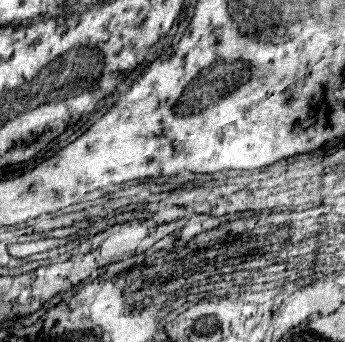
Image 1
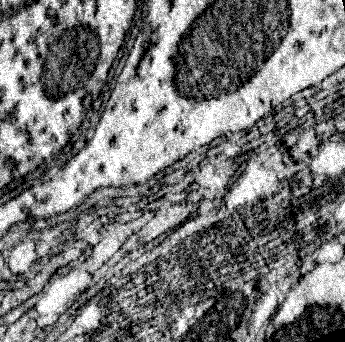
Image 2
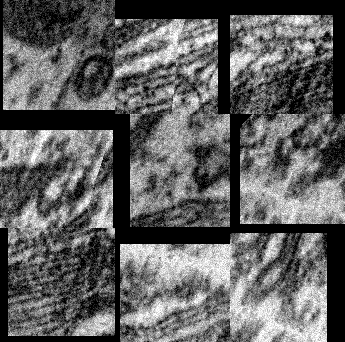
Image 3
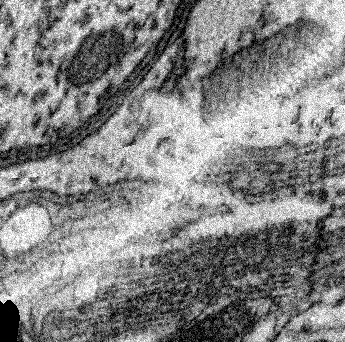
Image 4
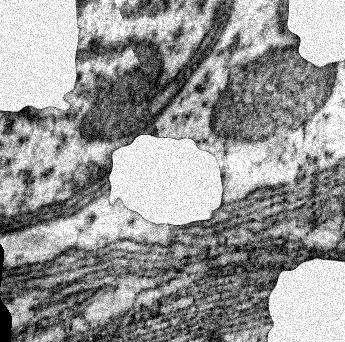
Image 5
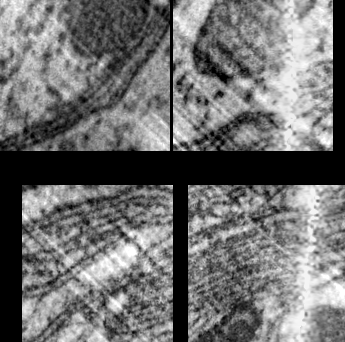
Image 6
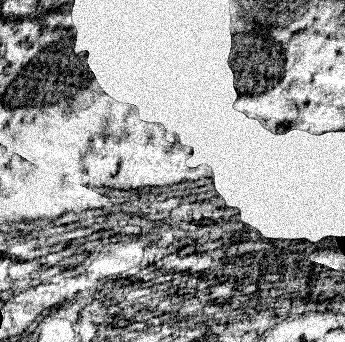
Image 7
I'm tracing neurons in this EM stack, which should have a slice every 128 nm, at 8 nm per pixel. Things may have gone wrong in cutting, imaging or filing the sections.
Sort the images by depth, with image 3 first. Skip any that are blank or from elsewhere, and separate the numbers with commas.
3, 1, 7, 5, 6, 2, 4

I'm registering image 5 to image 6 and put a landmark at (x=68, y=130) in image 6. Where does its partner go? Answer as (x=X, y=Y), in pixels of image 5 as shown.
(x=85, y=206)

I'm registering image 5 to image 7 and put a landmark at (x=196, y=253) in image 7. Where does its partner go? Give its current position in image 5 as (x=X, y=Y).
(x=191, y=266)

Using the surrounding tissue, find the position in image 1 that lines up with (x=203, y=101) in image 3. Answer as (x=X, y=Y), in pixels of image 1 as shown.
(x=97, y=270)

